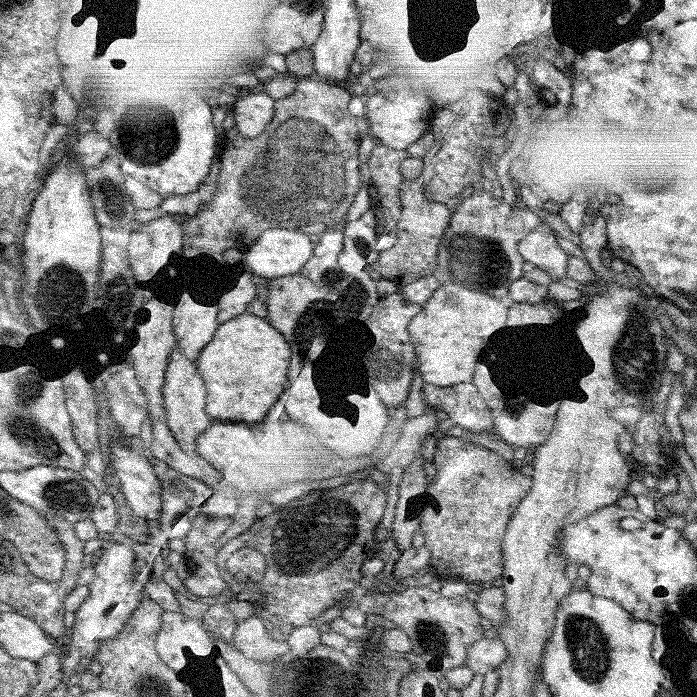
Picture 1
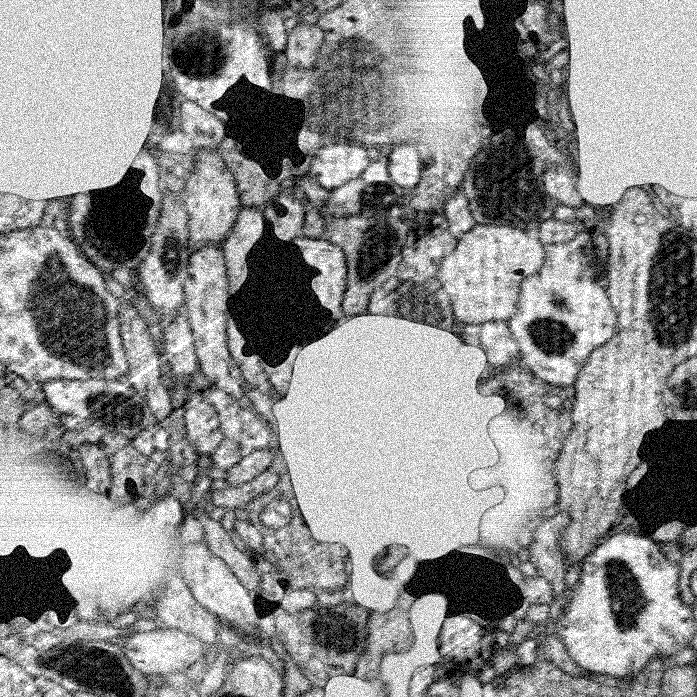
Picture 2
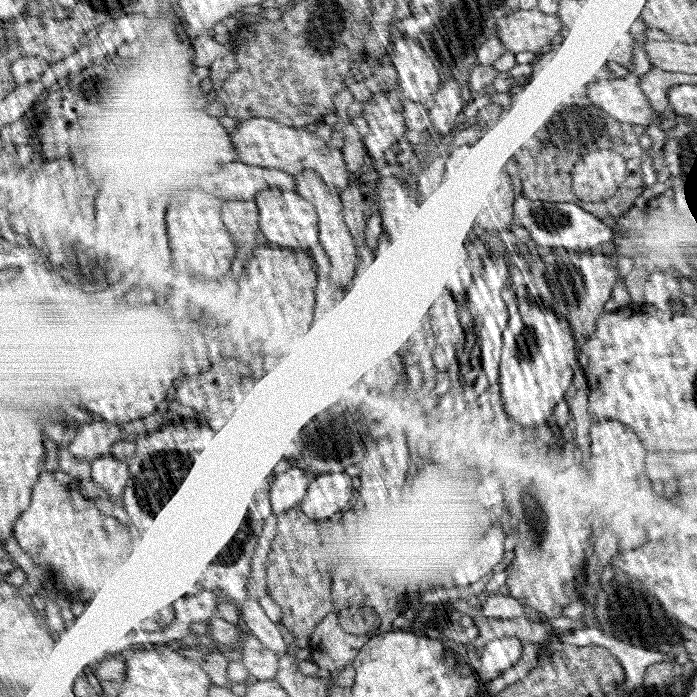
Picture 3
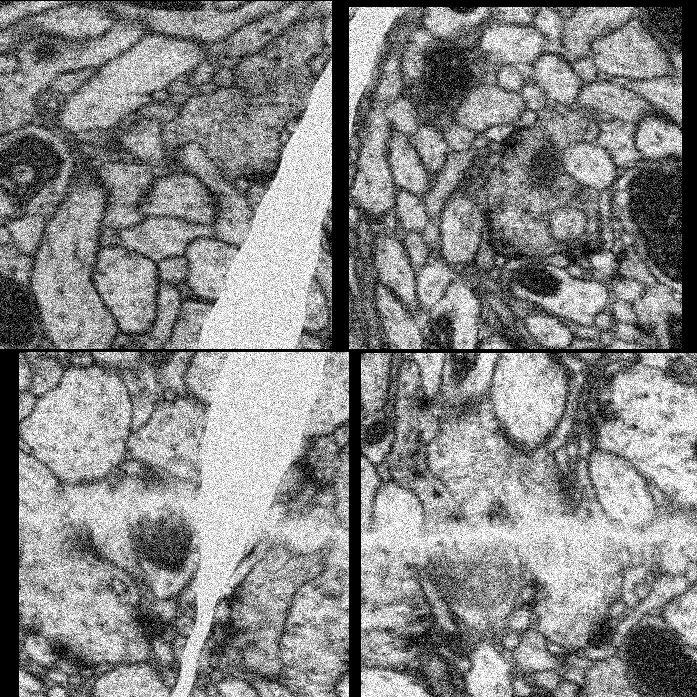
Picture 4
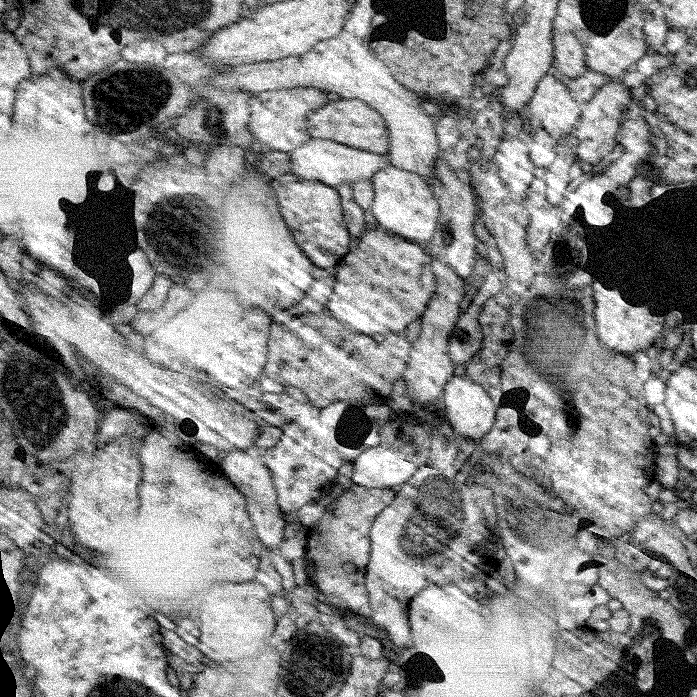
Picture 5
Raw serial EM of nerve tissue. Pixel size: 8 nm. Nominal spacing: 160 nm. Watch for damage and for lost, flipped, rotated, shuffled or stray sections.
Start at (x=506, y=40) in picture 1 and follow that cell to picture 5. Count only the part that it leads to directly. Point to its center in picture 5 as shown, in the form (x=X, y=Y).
(x=236, y=619)

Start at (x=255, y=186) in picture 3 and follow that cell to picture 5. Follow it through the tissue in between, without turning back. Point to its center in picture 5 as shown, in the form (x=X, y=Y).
(x=320, y=160)

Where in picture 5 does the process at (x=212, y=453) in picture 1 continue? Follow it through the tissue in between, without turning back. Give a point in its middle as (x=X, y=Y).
(x=402, y=203)

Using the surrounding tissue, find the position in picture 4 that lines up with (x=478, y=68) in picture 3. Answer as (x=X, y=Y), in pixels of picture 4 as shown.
(x=456, y=138)

